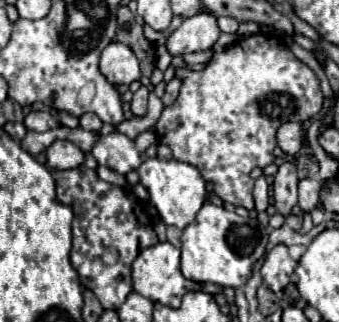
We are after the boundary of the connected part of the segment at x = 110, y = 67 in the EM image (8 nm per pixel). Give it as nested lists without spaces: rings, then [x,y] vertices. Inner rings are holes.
[[[109,43],[103,53],[101,53],[101,63],[99,63],[101,73],[107,77],[109,83],[113,85],[131,85],[141,77],[139,71],[139,61],[133,55],[133,51],[123,45],[123,43]]]

